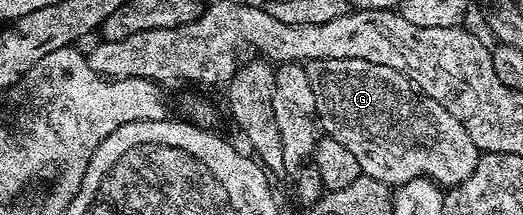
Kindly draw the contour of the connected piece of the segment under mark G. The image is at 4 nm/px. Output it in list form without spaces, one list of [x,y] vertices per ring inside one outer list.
[[[312,59],[305,68],[312,89],[316,89],[316,115],[321,130],[340,141],[340,145],[348,145],[364,175],[391,185],[425,177],[443,189],[458,187],[472,177],[480,152],[472,137],[468,137],[468,129],[444,105],[433,103],[422,94],[404,73],[363,59]]]

